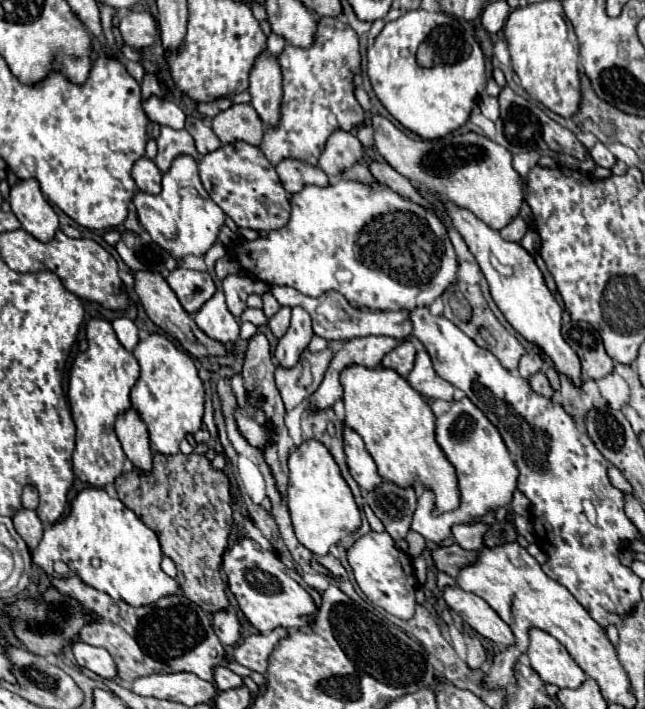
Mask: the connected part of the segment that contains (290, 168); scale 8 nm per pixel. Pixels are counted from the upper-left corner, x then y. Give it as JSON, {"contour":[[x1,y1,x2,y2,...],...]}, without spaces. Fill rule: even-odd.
{"contour":[[298,160,280,162,276,166,276,172,278,172,282,186,288,194,294,194,308,184,314,184,314,186,326,186,328,184,328,176,318,166,308,166,308,164,298,162]]}

